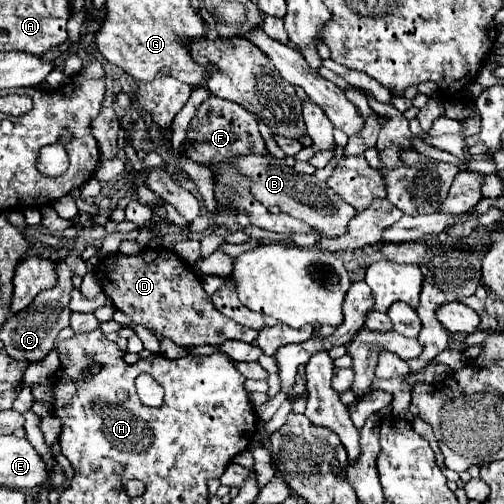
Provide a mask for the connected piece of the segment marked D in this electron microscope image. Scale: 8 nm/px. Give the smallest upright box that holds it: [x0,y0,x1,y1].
[95,247,259,349]

